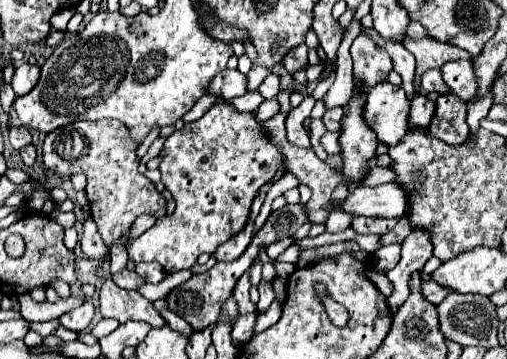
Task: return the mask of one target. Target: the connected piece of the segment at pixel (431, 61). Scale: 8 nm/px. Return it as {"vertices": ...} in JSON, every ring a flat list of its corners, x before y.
{"vertices":[[406,37,402,45,404,45,404,47,416,57,416,61,418,61,414,80,416,95,422,92,420,86,420,75,422,75,422,71,442,67,446,61,472,59,472,57,466,55,462,49,450,47,450,43,438,43,438,41,434,41,434,39,412,39,412,37]]}

